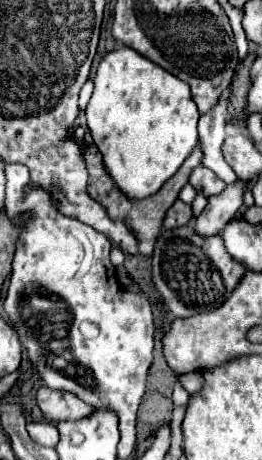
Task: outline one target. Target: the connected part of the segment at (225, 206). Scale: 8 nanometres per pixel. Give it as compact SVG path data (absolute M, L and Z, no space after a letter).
M233 185L233 187L227 187L221 195L213 197L203 209L203 213L197 217L195 233L201 237L221 235L225 225L235 217L235 213L243 205L241 195L243 195L243 187Z

